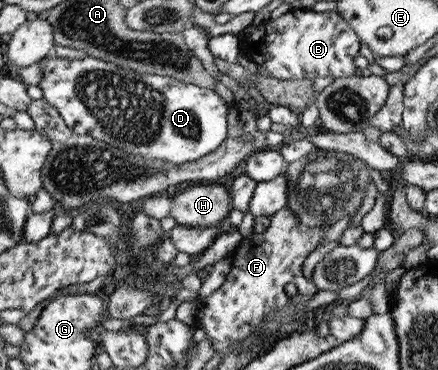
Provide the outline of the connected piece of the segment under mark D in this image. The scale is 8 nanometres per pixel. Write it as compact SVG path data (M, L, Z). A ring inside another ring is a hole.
M44 57L41 79L37 82L42 99L56 109L56 113L70 130L92 137L133 155L162 159L172 165L189 163L212 152L225 139L228 104L212 90L183 83L157 74L137 73L111 62L92 58L82 59Z

